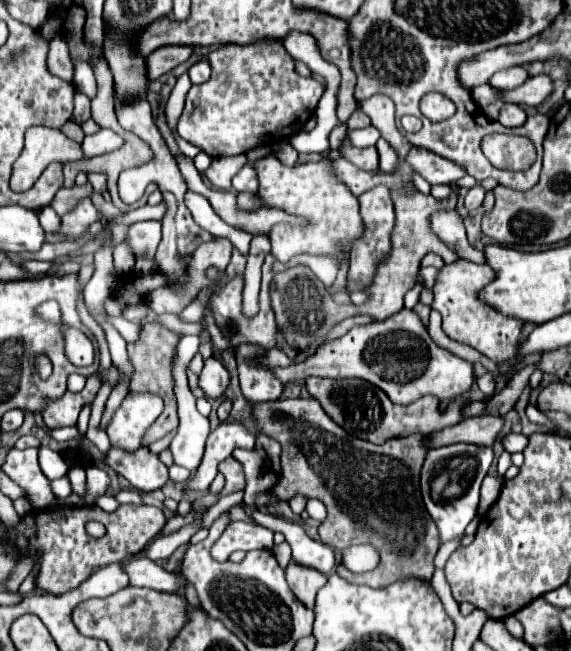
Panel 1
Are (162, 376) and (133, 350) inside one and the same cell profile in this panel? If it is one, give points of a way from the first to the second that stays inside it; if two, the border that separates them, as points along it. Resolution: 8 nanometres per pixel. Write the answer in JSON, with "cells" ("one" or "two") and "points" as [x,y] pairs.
{"cells":"one","points":[[146,366]]}

